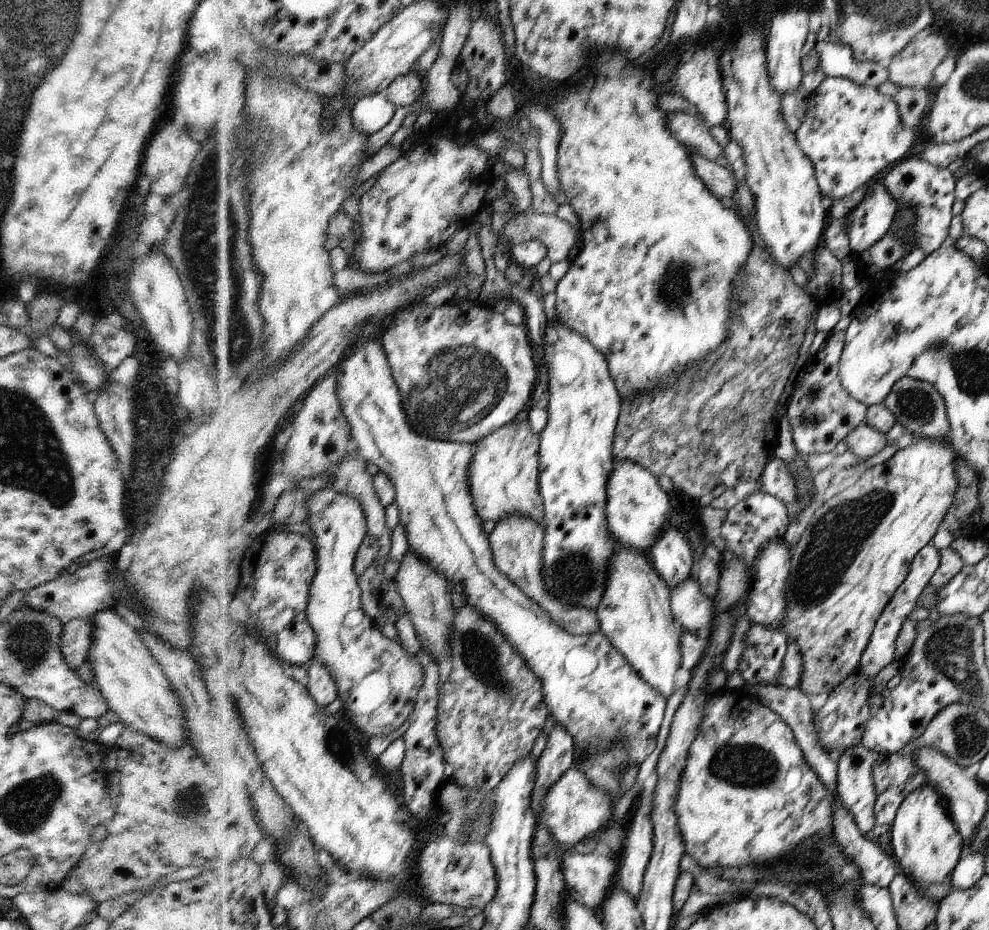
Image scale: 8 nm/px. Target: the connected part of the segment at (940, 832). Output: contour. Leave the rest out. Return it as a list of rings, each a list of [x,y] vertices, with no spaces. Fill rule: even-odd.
[[[926,784],[910,792],[902,801],[889,828],[892,855],[901,872],[912,878],[917,888],[924,890],[925,896],[932,897],[934,901],[941,902],[954,890],[953,870],[965,853],[964,838],[956,829],[941,794]]]

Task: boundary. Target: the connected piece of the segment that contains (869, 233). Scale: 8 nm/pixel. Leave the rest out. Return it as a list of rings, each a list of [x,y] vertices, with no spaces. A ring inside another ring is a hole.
[[[883,185],[873,186],[847,216],[849,246],[862,252],[880,240],[897,214],[895,197]]]

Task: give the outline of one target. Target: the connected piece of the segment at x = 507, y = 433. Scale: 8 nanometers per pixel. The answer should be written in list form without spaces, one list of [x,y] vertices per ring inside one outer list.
[[[512,421],[494,431],[491,435],[476,442],[477,454],[473,456],[472,467],[469,472],[469,485],[472,490],[473,504],[476,506],[478,516],[483,522],[492,520],[497,523],[512,515],[529,517],[538,521],[540,528],[545,532],[545,507],[540,491],[540,444],[538,433],[532,432],[529,421]]]

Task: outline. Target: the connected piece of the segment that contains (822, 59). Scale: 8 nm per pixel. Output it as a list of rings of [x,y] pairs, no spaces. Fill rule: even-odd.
[[[826,38],[816,42],[815,51],[819,55],[817,68],[821,68],[826,77],[844,77],[858,85],[874,88],[888,80],[886,66],[874,61],[856,60],[848,45],[833,43]]]

